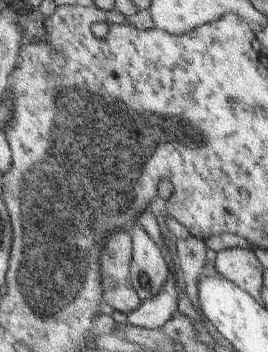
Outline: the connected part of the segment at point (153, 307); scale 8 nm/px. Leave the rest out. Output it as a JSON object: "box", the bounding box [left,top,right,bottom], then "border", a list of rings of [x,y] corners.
{"box":[126,267,178,329],"border":[[[167,267],[170,271],[167,274],[167,281],[162,290],[157,296],[150,298],[150,300],[140,301],[139,306],[133,311],[127,314],[126,322],[136,327],[143,327],[146,329],[156,329],[164,325],[177,311],[177,286],[178,283],[174,279],[174,270],[171,267]]]}

